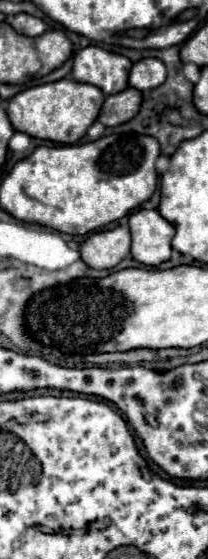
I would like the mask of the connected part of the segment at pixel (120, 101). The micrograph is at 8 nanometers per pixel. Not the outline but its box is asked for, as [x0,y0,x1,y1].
[98,88,142,126]

